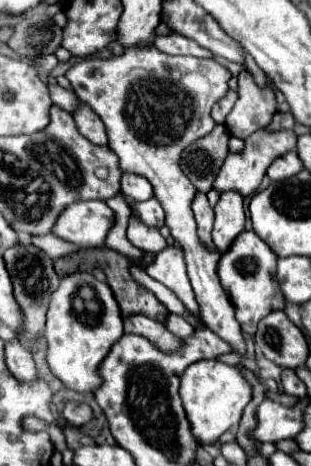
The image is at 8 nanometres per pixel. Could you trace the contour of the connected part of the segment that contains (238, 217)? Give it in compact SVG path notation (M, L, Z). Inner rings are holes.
M237 192L221 194L215 206L215 224L213 224L213 244L215 248L225 254L237 234L243 232L245 226L245 212L243 212L243 196Z

